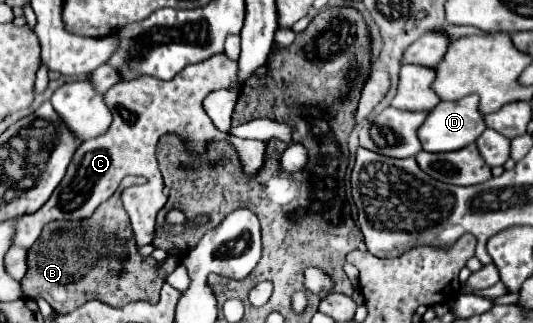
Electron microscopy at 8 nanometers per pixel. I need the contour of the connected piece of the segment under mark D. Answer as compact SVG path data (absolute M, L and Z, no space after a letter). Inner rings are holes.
M467 95L459 101L441 101L421 125L419 141L427 153L449 153L475 143L485 129L487 125L479 111L479 95Z

